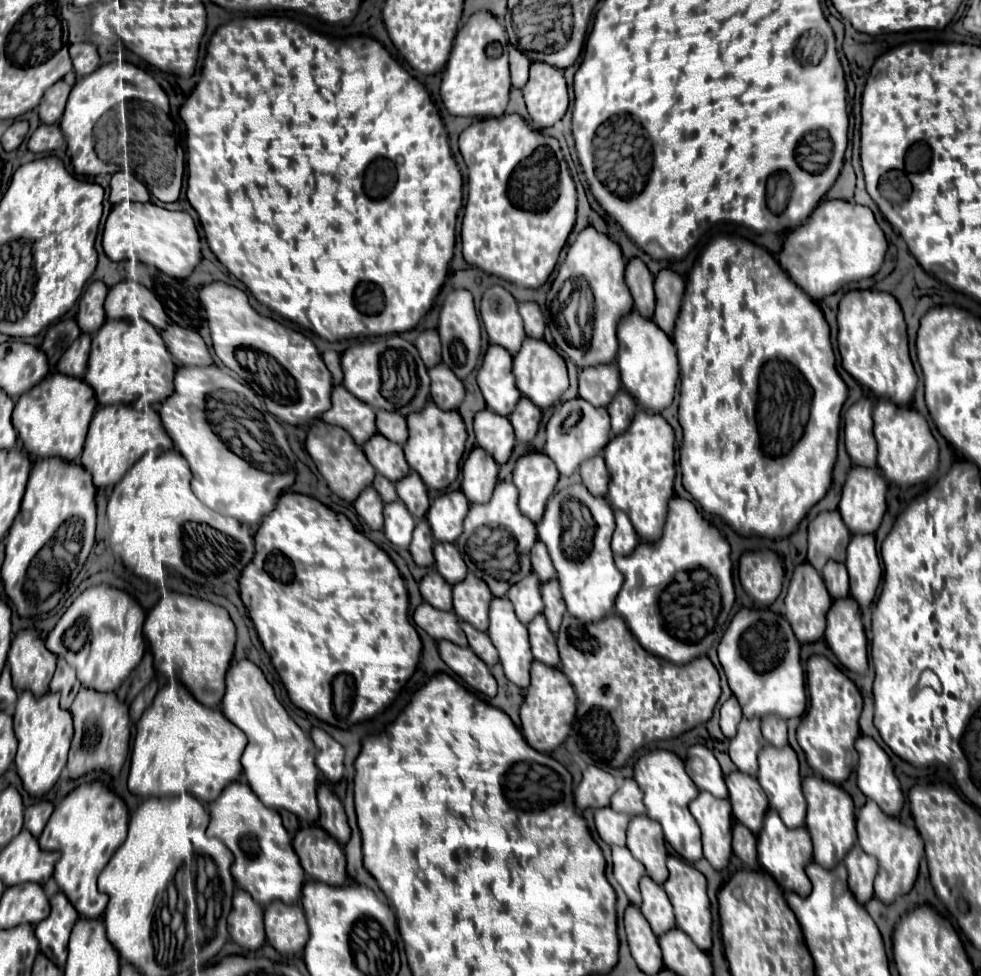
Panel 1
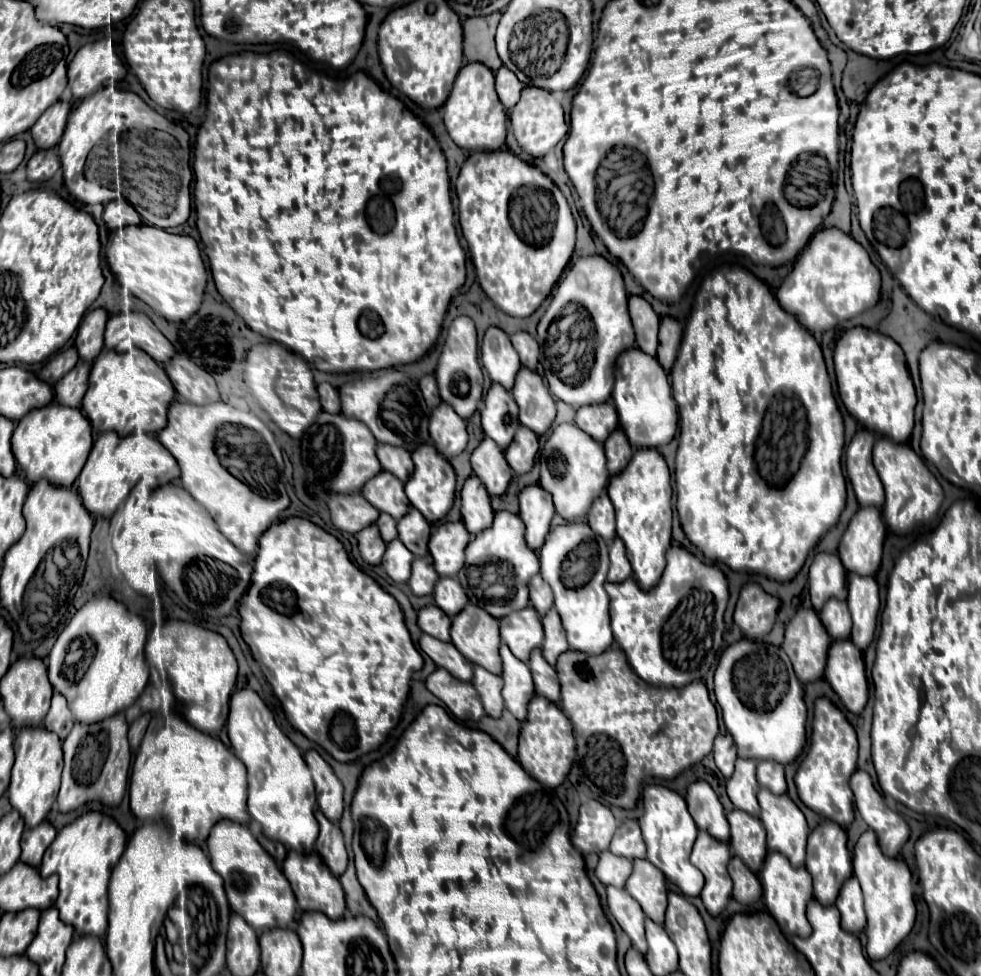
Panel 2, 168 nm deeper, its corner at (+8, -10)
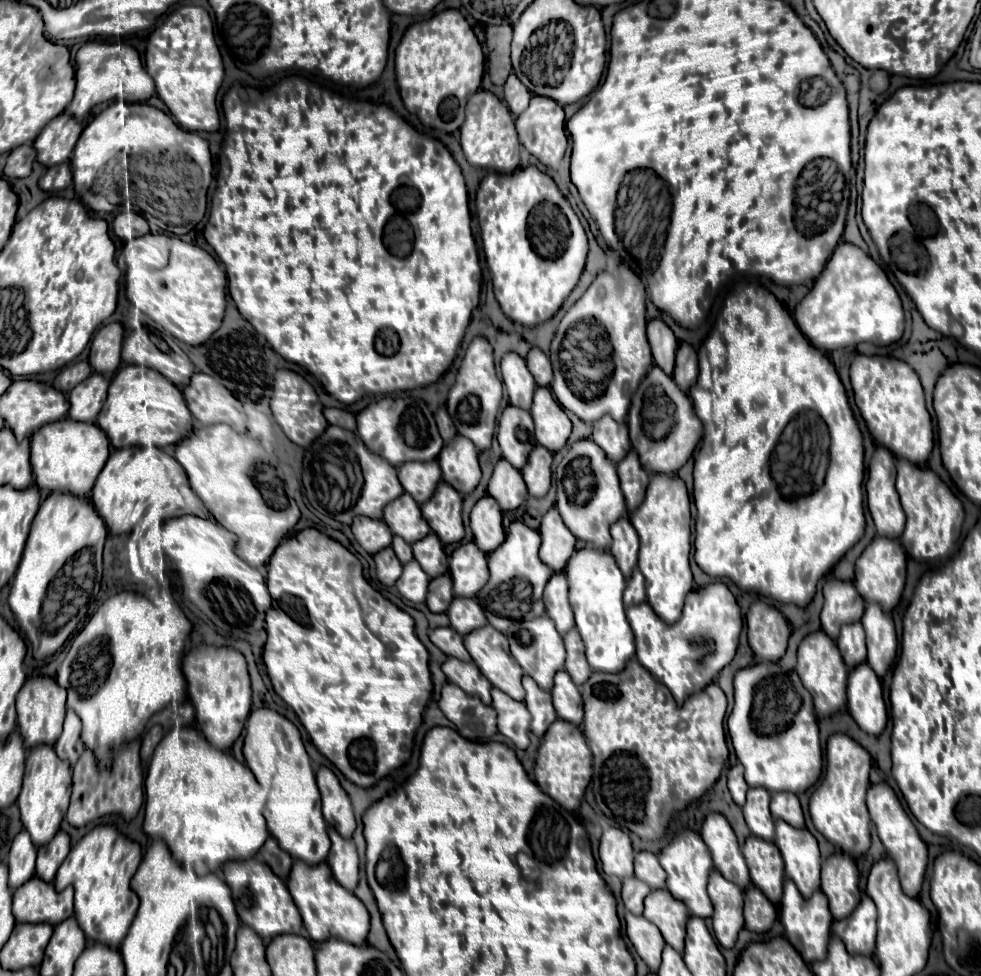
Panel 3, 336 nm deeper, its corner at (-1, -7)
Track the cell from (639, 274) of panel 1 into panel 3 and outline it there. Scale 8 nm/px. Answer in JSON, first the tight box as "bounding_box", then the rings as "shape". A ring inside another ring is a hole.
{"bounding_box":[648,318,678,374],"shape":[[[662,318],[648,320],[648,342],[652,346],[654,362],[666,372],[672,374],[674,370],[674,352],[678,346],[678,340],[670,326]]]}

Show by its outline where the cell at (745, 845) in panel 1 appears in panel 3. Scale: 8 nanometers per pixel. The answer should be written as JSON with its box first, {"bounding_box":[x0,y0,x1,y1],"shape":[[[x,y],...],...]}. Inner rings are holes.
{"bounding_box":[744,882,776,932],"shape":[[[752,882],[744,892],[744,918],[746,926],[756,932],[768,930],[776,920],[776,906]]]}

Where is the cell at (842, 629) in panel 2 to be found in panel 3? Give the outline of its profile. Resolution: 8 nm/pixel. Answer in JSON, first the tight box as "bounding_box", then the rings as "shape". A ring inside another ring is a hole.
{"bounding_box":[836,622,866,668],"shape":[[[860,622],[844,624],[844,628],[840,630],[840,636],[836,638],[836,644],[848,668],[854,668],[866,662],[866,640],[864,640],[864,630]]]}

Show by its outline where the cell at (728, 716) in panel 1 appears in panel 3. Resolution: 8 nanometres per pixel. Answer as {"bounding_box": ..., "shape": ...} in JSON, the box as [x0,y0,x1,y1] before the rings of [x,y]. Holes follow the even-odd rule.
{"bounding_box":[728,762,748,806],"shape":[[[738,762],[736,766],[732,766],[728,770],[728,790],[740,806],[746,800],[746,788],[748,788],[748,784],[744,784],[744,766]]]}

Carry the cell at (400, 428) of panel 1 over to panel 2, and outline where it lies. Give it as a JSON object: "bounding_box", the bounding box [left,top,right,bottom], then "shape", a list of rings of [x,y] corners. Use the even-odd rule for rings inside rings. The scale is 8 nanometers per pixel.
{"bounding_box":[377,445,415,481],"shape":[[[377,445],[377,457],[385,471],[395,475],[399,481],[407,481],[407,477],[413,473],[415,465],[409,451],[395,451],[395,447],[379,447]]]}

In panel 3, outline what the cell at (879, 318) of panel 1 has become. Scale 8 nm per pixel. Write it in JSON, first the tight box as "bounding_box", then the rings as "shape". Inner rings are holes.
{"bounding_box":[850,354,934,464],"shape":[[[856,354],[850,364],[850,380],[856,406],[876,444],[888,448],[898,458],[910,460],[912,464],[926,464],[934,446],[934,436],[930,414],[924,404],[924,392],[912,366],[892,356]]]}

